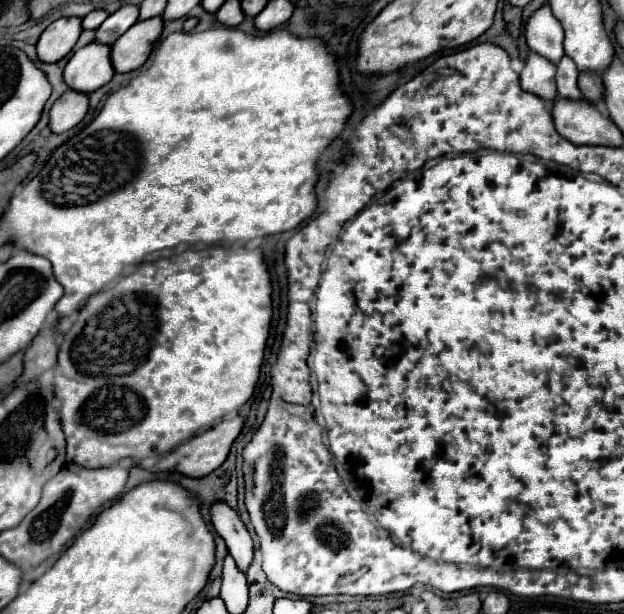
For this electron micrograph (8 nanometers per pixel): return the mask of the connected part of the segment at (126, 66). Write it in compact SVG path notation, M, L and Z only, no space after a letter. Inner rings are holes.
M161 16L139 20L111 46L111 60L117 72L131 72L145 64L163 32Z

